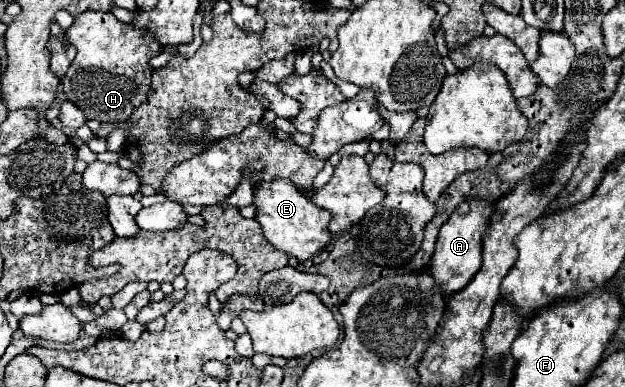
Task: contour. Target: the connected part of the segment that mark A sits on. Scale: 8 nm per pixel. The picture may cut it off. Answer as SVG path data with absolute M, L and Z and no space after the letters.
M469 198L451 214L447 224L441 226L433 258L429 262L429 274L435 280L435 284L441 288L445 298L461 290L477 274L481 266L481 238L489 226L491 212L493 212L491 204L483 204L481 200Z

